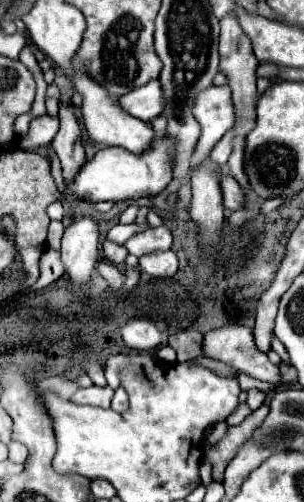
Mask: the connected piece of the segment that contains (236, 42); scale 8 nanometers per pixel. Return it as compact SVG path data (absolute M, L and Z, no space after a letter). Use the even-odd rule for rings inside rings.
M227 16L221 20L221 36L219 36L219 56L221 56L221 72L227 76L227 86L231 88L233 94L233 102L235 102L235 124L233 124L233 152L229 158L229 170L231 176L241 184L243 194L249 196L251 186L249 186L249 178L243 170L243 154L245 154L245 138L249 134L249 130L253 130L255 126L255 100L257 100L257 66L259 60L253 54L251 48L251 40L247 38L247 34L243 34L241 26L235 22L235 16Z

